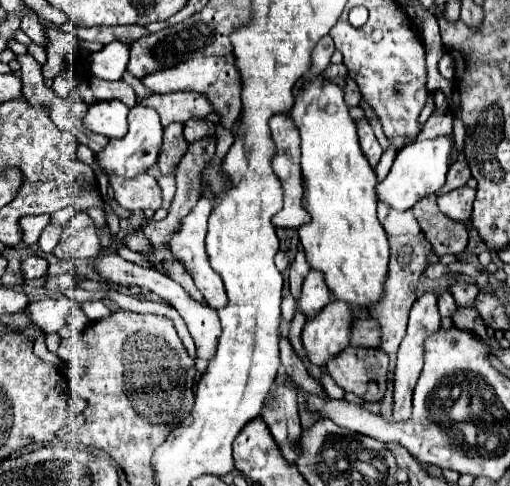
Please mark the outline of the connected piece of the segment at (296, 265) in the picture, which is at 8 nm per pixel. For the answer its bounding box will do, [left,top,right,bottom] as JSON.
[290,251,310,301]

